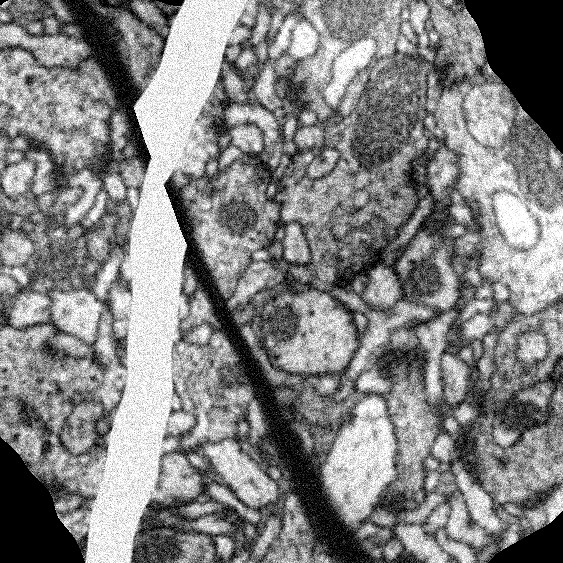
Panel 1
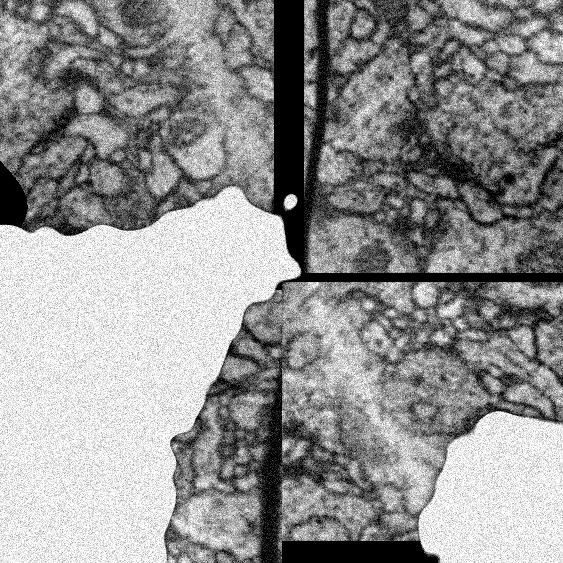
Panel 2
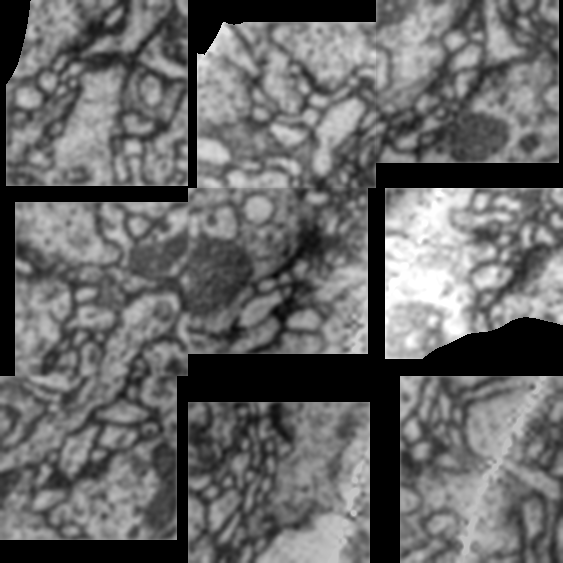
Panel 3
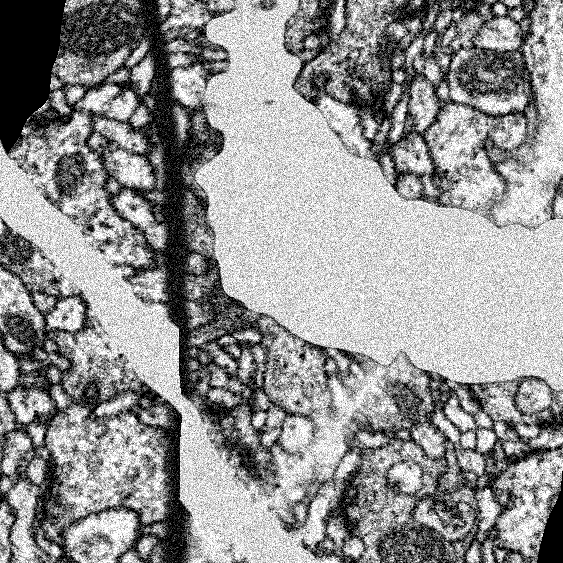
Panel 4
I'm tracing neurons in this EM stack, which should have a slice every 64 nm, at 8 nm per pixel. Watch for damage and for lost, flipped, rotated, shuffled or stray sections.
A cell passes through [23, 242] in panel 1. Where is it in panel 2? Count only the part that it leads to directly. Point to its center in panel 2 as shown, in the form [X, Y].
[428, 36]

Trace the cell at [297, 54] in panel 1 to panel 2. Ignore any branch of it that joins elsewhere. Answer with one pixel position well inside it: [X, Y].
[493, 385]

